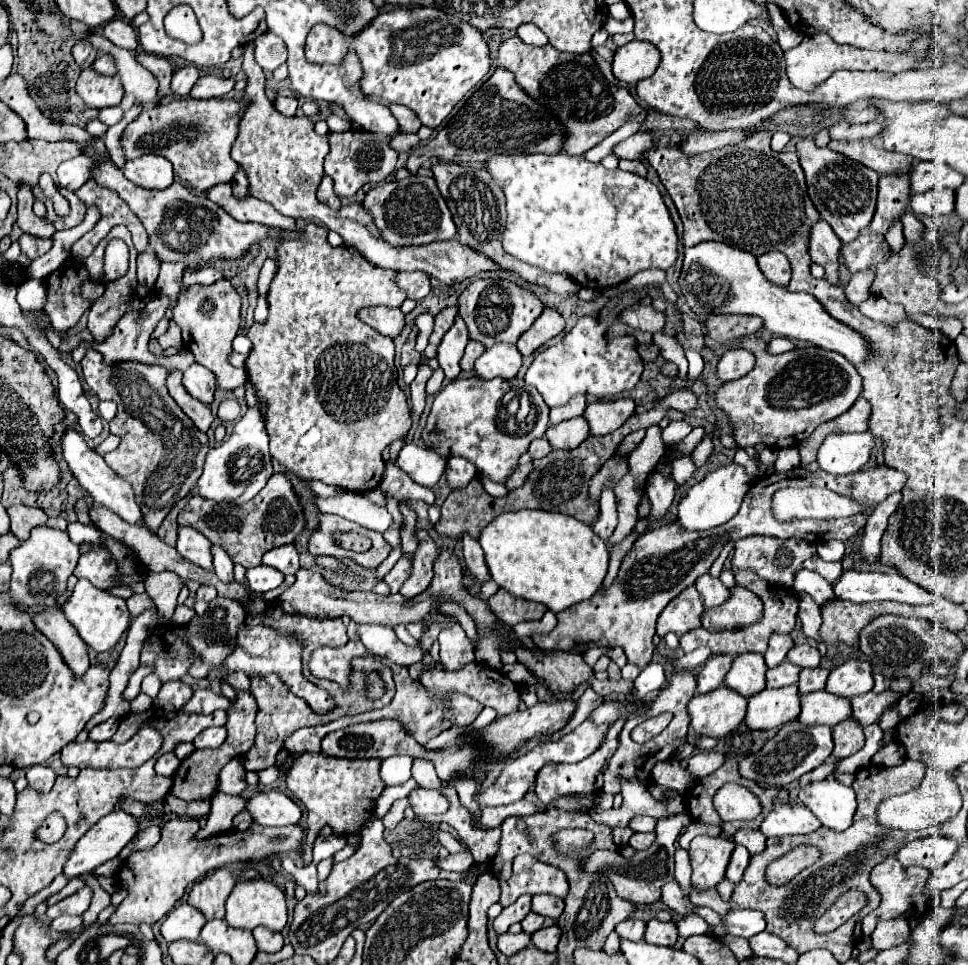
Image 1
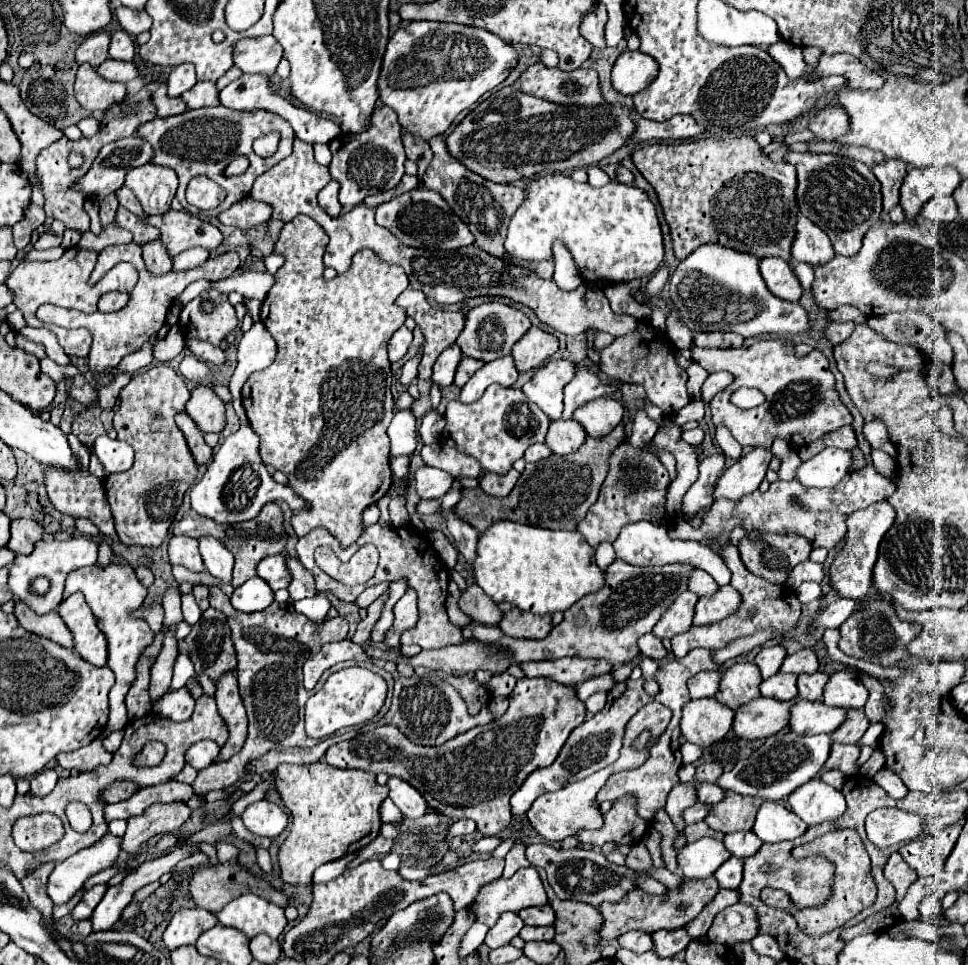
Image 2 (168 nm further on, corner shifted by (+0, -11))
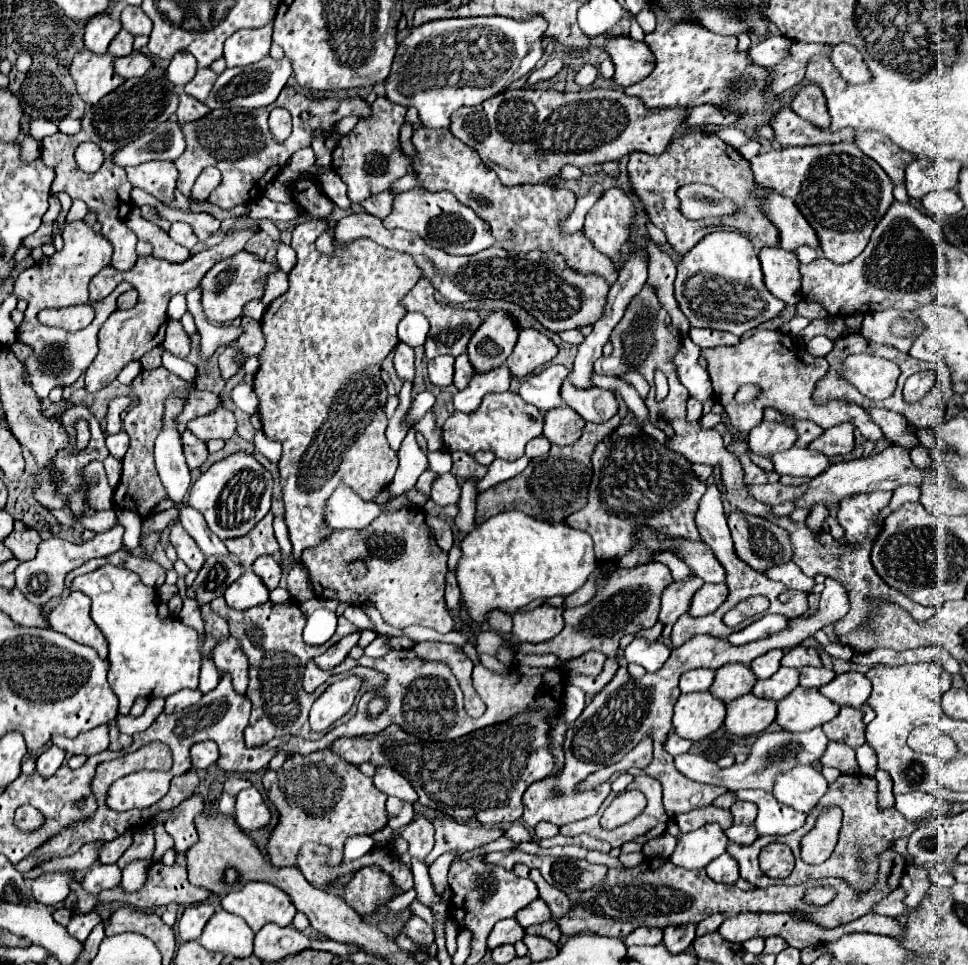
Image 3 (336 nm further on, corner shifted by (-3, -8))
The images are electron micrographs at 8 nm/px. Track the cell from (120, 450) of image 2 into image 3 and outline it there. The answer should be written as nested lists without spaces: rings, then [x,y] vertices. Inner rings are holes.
[[[110,454],[110,456],[104,460],[104,468],[106,468],[106,476],[108,476],[110,486],[114,488],[114,486],[118,484],[118,480],[120,480],[120,468],[122,468],[122,460]]]

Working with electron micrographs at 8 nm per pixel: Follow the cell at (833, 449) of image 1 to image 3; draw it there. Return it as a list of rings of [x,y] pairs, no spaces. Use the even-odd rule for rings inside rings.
[[[796,448],[778,452],[772,456],[778,474],[790,474],[796,478],[814,478],[830,466],[828,456],[822,452],[812,452],[810,448]]]

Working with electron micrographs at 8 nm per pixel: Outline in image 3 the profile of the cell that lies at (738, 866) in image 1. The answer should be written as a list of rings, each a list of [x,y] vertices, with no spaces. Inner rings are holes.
[[[722,854],[718,856],[716,860],[712,860],[708,866],[706,866],[706,872],[708,876],[712,876],[712,880],[716,882],[722,882],[722,884],[736,884],[736,880],[740,878],[738,874],[738,864],[732,856],[728,854]]]

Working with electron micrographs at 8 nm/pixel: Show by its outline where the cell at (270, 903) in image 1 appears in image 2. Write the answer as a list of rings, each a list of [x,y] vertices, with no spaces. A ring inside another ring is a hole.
[[[245,893],[245,895],[229,901],[217,913],[217,919],[223,925],[231,925],[231,927],[243,931],[247,937],[267,933],[269,937],[277,939],[287,925],[285,911],[255,893]]]

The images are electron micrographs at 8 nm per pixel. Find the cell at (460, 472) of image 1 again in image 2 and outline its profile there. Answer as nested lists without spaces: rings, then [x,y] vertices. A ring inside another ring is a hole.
[[[441,443],[425,445],[421,449],[421,459],[425,465],[445,469],[453,477],[459,477],[459,475],[461,477],[477,477],[477,475],[481,475],[481,465],[477,459],[455,451],[453,447],[441,445]]]

